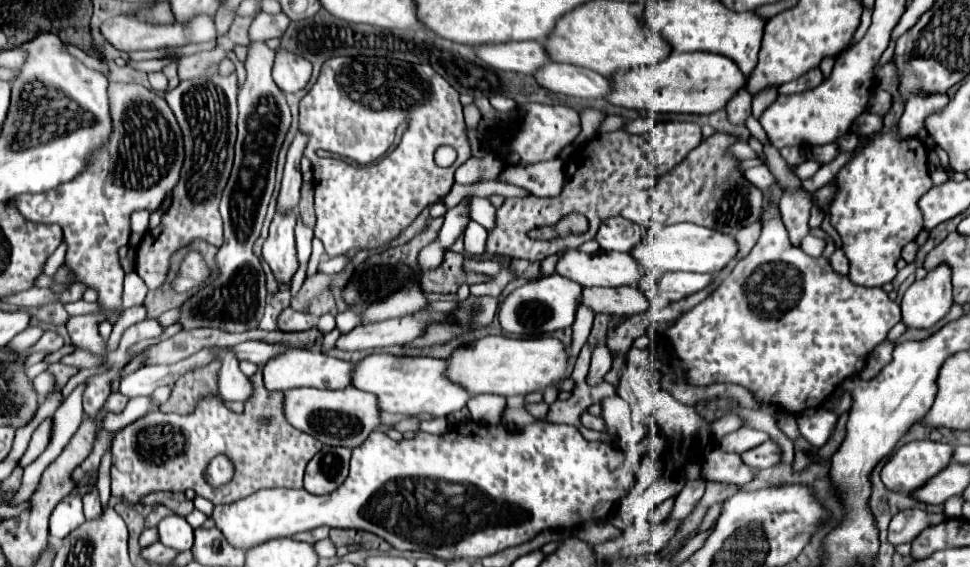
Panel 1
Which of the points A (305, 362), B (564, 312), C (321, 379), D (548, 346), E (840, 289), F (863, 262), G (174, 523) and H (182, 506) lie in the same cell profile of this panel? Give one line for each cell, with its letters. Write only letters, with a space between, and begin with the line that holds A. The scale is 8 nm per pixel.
A C
B
D
E
F
G
H

